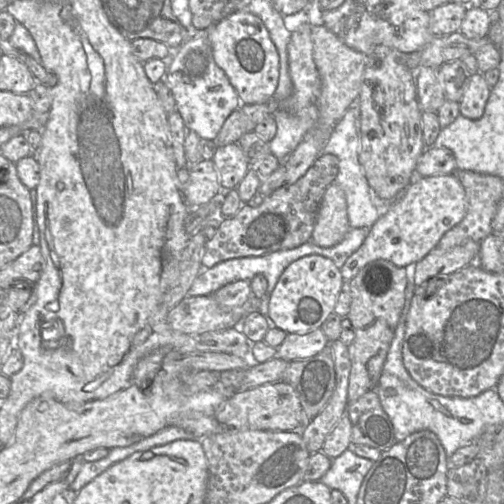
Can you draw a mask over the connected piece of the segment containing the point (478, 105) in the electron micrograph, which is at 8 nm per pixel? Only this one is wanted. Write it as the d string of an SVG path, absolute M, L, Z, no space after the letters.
M480 71L473 73L459 102L460 114L472 120L481 118L491 89L483 73Z

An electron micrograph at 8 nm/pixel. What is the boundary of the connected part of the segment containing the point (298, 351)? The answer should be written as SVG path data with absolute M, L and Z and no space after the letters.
M320 328L304 335L288 333L277 348L276 357L288 362L305 360L318 354L328 344L329 340Z

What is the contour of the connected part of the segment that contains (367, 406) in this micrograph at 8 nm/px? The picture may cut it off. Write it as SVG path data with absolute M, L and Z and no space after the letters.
M375 390L366 392L355 402L348 403L347 416L352 425L352 444L373 447L383 452L396 443L392 423Z

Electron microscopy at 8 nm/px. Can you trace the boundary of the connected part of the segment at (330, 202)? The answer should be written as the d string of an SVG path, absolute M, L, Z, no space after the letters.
M332 183L320 203L311 241L320 247L335 246L350 228L345 192L338 184Z

